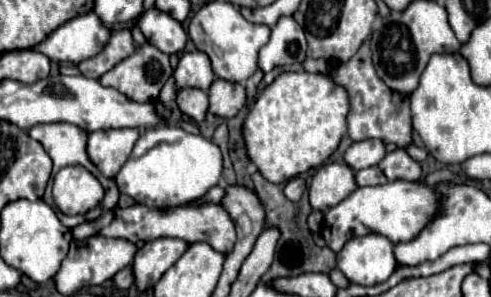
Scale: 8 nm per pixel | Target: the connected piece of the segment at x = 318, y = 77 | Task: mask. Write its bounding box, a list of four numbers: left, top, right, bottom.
[243,72,349,184]

